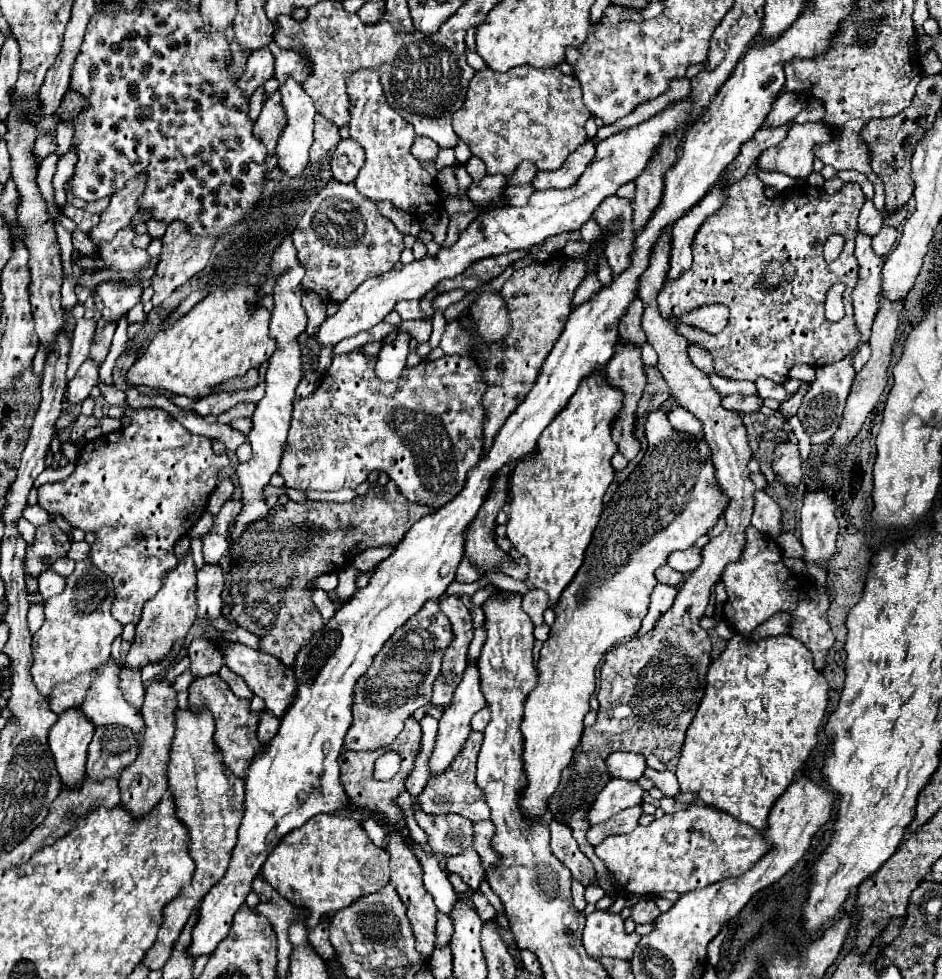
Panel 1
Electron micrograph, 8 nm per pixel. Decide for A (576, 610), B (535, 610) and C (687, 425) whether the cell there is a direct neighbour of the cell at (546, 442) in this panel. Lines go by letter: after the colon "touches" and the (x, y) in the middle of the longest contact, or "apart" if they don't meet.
A: touches (583, 557)
B: touches (544, 591)
C: apart

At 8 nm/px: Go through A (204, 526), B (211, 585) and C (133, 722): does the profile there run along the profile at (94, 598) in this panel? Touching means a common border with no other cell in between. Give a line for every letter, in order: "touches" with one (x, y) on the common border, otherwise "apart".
A: apart
B: apart
C: touches (103, 663)

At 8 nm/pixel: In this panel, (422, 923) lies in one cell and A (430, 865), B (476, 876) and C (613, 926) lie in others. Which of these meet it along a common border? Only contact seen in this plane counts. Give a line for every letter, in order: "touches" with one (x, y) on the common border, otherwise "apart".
A: touches (422, 878)
B: apart
C: apart

